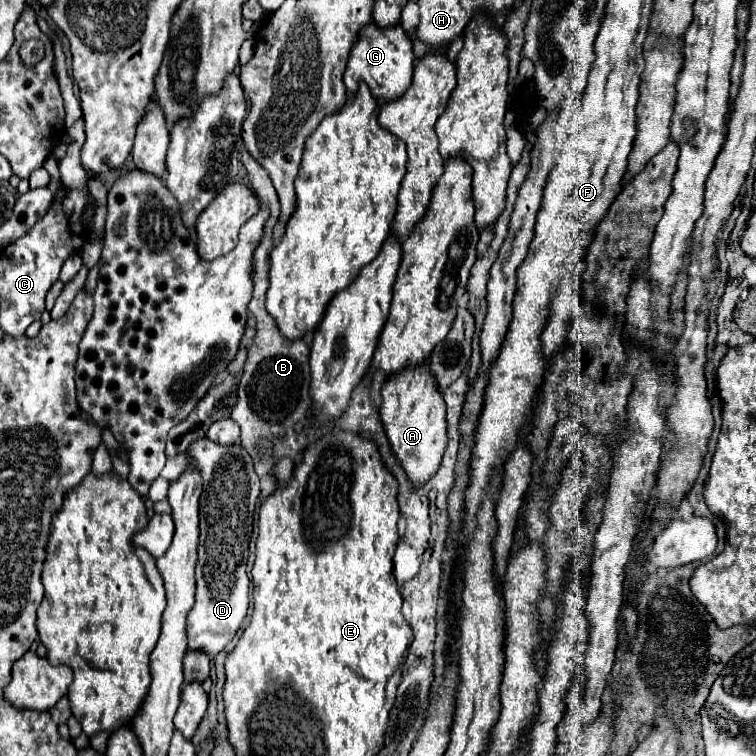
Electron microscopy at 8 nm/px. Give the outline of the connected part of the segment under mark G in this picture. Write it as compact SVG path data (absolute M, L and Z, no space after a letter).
M371 22L361 30L357 44L353 46L353 52L347 62L347 70L343 74L343 82L347 86L347 92L355 94L359 90L359 82L365 80L371 88L371 94L379 102L391 102L411 86L413 62L415 62L415 56L411 50L411 40L405 36L399 24L381 30Z

